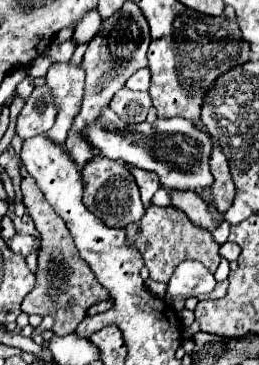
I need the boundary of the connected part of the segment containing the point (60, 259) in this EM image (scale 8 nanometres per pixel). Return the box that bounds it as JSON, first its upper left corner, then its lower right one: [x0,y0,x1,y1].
[21,169,109,335]

